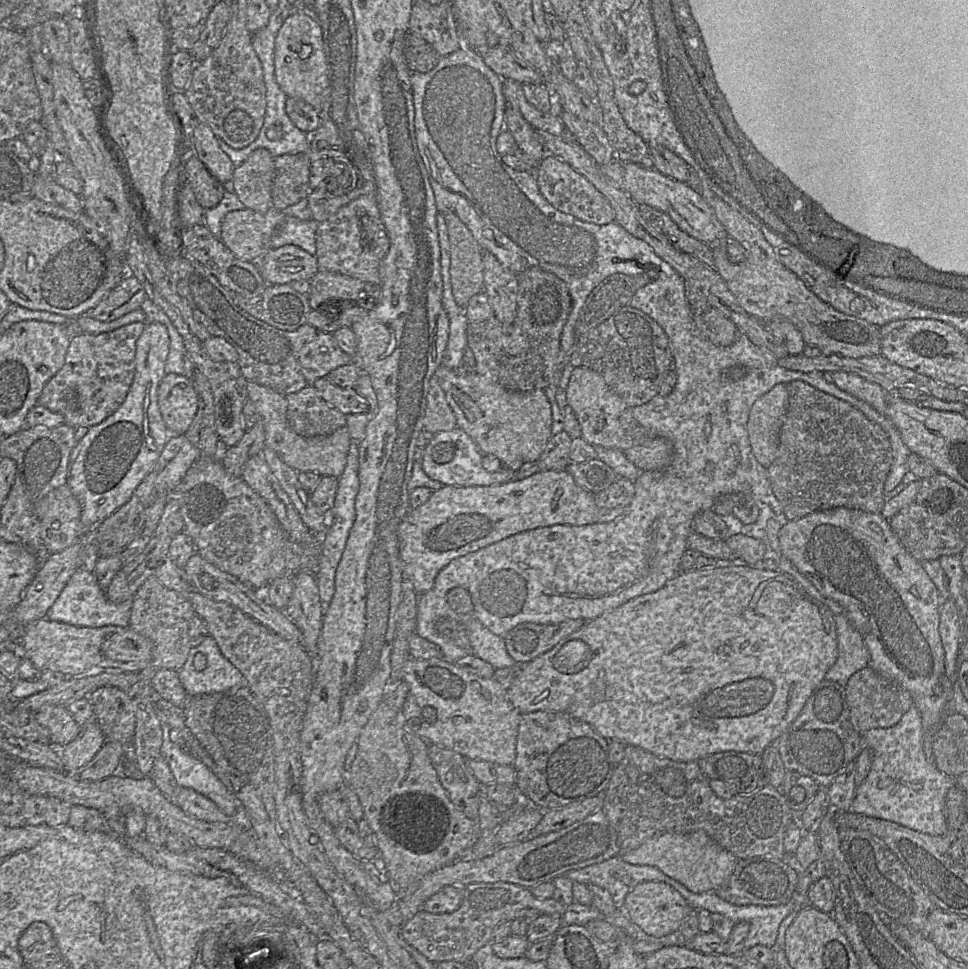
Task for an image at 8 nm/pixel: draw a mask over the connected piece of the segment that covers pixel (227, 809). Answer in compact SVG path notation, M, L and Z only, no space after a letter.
M162 725L163 744L161 747L161 757L163 757L177 782L178 787L190 788L204 795L213 801L227 816L231 817L232 823L236 824L243 830L252 830L250 816L241 801L224 785L224 783L214 774L214 772L182 749L170 738L170 728L168 725Z

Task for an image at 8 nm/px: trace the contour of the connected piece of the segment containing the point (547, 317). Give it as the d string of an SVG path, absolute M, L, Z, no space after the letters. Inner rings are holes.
M533 266L519 276L517 314L510 324L492 317L469 323L467 343L476 360L476 373L488 377L509 391L545 389L558 369L564 369L568 355L562 352L561 335L572 310L567 284L551 272Z

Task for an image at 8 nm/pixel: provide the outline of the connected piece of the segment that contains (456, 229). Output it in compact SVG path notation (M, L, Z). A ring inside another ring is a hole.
M452 211L443 213L450 243L450 278L452 293L456 303L466 308L470 299L483 291L483 250L473 237L471 231Z

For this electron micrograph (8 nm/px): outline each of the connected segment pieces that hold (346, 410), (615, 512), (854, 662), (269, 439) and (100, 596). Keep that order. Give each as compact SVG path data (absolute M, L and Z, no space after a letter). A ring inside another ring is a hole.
M328 377L317 379L313 387L324 401L345 415L368 411L366 400L354 388L341 388L331 382Z
M542 470L524 479L490 486L444 485L433 491L425 503L409 509L399 524L399 553L403 563L403 579L411 583L417 594L422 594L432 588L436 576L450 561L509 536L556 524L581 526L610 522L626 512L627 507L599 507L596 495L580 487L567 470Z
M841 613L834 615L836 623L838 657L827 671L825 679L845 686L849 678L857 671L869 666L869 653L860 633Z
M252 381L247 382L247 397L253 403L265 430L265 447L273 450L281 460L298 472L315 472L320 476L338 478L344 471L347 455L352 439L346 426L338 428L330 435L303 437L294 432L287 418L287 398L272 388L262 386Z
M78 569L70 577L54 604L46 613L46 618L75 626L103 627L121 626L128 627L132 608L132 600L113 603L106 598L97 582L94 572Z

